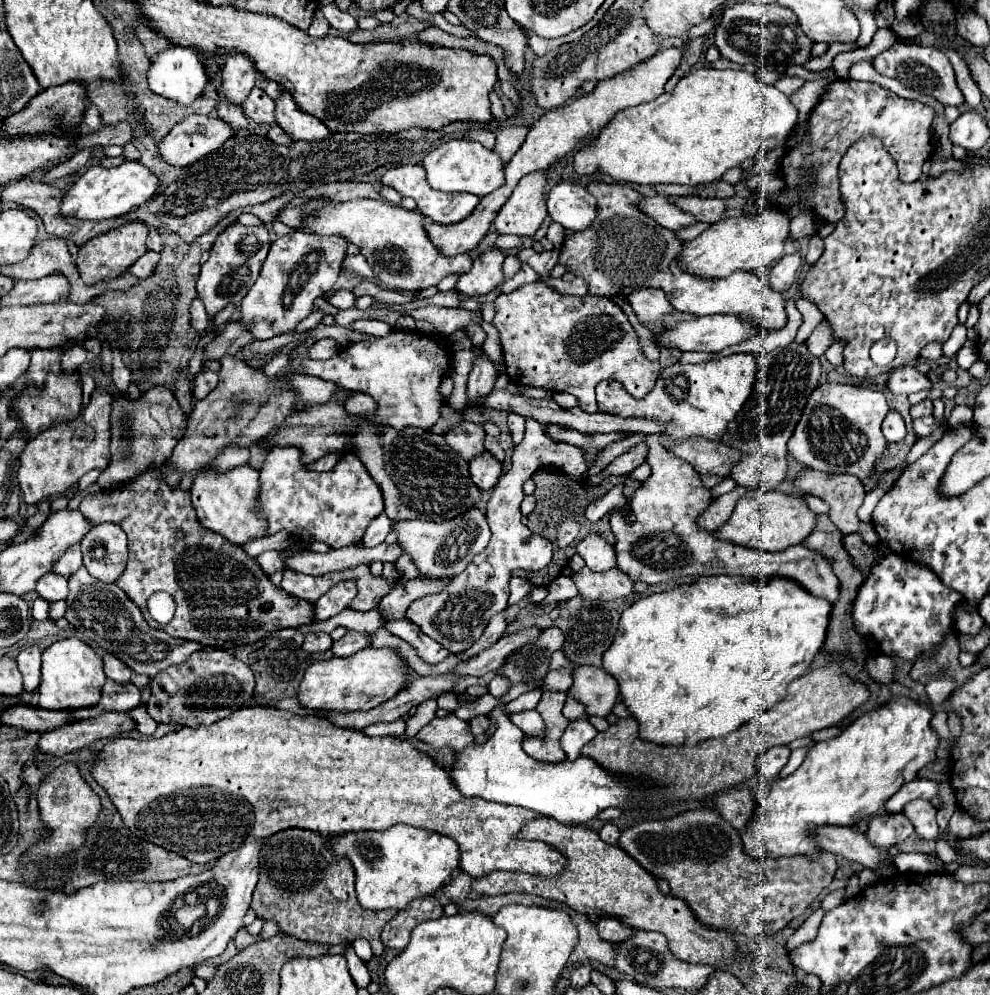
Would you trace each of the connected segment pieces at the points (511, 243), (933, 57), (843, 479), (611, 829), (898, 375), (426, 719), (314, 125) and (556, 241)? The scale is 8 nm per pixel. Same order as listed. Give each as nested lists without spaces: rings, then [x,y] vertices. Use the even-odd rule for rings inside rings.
[[[500,235],[496,240],[496,247],[503,251],[508,251],[521,244],[523,237],[515,235]]]
[[[897,42],[893,44],[891,48],[887,48],[885,52],[877,54],[873,58],[873,66],[879,74],[883,76],[889,76],[889,78],[895,78],[899,80],[905,88],[911,88],[911,90],[917,90],[919,94],[925,94],[925,96],[933,96],[935,100],[939,100],[941,104],[945,106],[963,106],[965,104],[965,98],[955,82],[955,72],[953,72],[953,66],[951,62],[937,50],[937,48],[931,48],[931,46],[909,46],[909,44],[903,44],[903,42]]]
[[[803,468],[799,472],[799,476],[793,480],[793,486],[797,490],[803,490],[805,494],[821,498],[829,506],[829,518],[841,530],[841,534],[857,532],[857,534],[863,536],[863,540],[869,546],[877,546],[879,544],[879,538],[877,538],[873,526],[871,524],[861,524],[857,520],[857,510],[859,510],[859,506],[861,506],[861,502],[865,498],[865,490],[863,490],[863,484],[861,484],[859,478],[855,478],[851,474],[827,474],[827,472],[817,472],[817,470],[811,470],[811,468]]]
[[[605,822],[603,828],[601,828],[601,832],[599,832],[599,836],[601,836],[605,842],[609,842],[609,844],[617,844],[619,828],[617,828],[615,824],[611,824],[611,822]]]
[[[903,366],[891,372],[889,380],[887,380],[887,390],[897,396],[897,394],[911,394],[911,392],[919,392],[931,388],[931,380],[917,372],[913,366]]]
[[[429,698],[427,702],[423,702],[423,706],[419,706],[417,712],[407,720],[407,734],[415,736],[425,724],[429,724],[435,718],[435,710],[437,710],[435,698]]]
[[[279,86],[279,92],[281,96],[275,100],[275,120],[289,136],[297,140],[323,140],[333,134],[323,122],[319,122],[319,118],[299,110],[287,90]]]
[[[551,222],[551,226],[549,226],[549,230],[547,230],[547,240],[553,244],[553,248],[561,248],[561,244],[563,244],[563,234],[565,234],[565,228],[563,226],[559,226],[557,222]]]

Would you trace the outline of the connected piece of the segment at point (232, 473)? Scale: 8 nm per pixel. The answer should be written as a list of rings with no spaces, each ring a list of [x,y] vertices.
[[[237,466],[227,472],[217,472],[211,468],[205,468],[199,472],[191,486],[191,502],[197,512],[199,522],[221,536],[225,536],[229,542],[243,544],[251,538],[263,536],[263,520],[251,514],[255,500],[259,492],[259,472],[253,466]]]

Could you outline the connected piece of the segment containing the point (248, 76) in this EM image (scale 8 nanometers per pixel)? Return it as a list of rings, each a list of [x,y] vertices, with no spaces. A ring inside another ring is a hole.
[[[245,54],[227,56],[225,68],[223,68],[223,86],[219,94],[233,104],[241,104],[251,92],[251,88],[255,86],[255,76],[257,76],[257,70],[251,58],[247,58]]]

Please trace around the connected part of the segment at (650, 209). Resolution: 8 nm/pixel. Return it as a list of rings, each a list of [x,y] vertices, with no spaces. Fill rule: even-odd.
[[[643,198],[639,208],[651,216],[657,224],[669,228],[669,230],[681,230],[687,226],[693,226],[697,220],[693,214],[677,208],[671,198]]]

